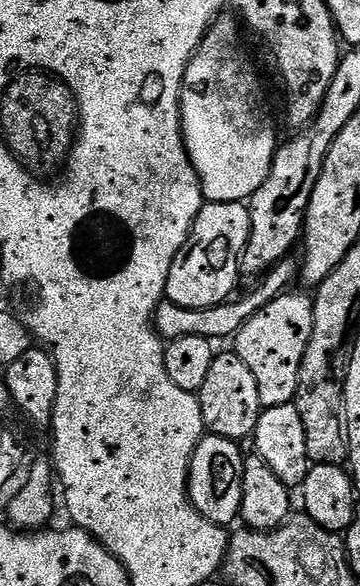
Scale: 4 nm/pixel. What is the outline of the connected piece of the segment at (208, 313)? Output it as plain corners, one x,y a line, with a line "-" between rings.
288,257
272,267
262,279
254,284
255,287
248,295
240,294
238,297
232,298
226,303
210,307
209,309
185,309
181,305
164,301
157,305
155,310
155,332
158,333
160,339
170,341
180,339
181,337
205,337
212,341
218,339
230,340
238,335
243,326
248,323
254,315
261,309
265,309
265,305
269,305
273,300
279,298
288,290
287,287
294,279
298,280
301,275
301,267
298,262
294,263
294,258

